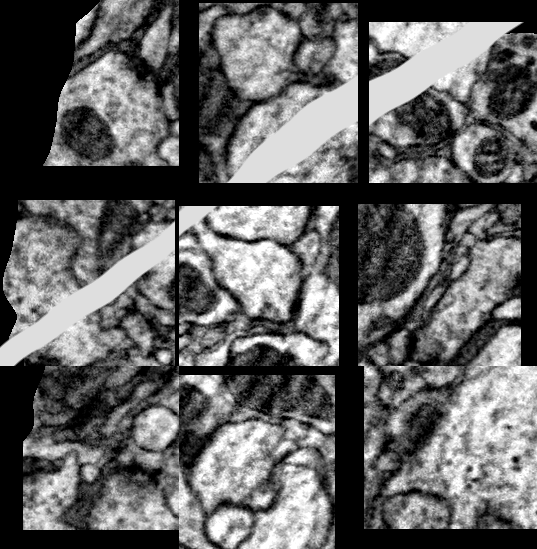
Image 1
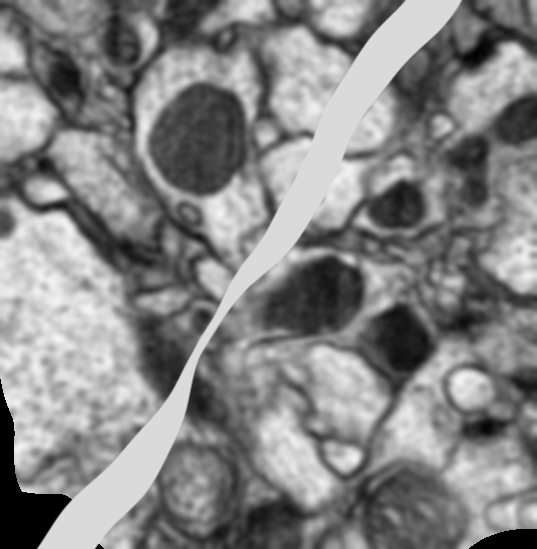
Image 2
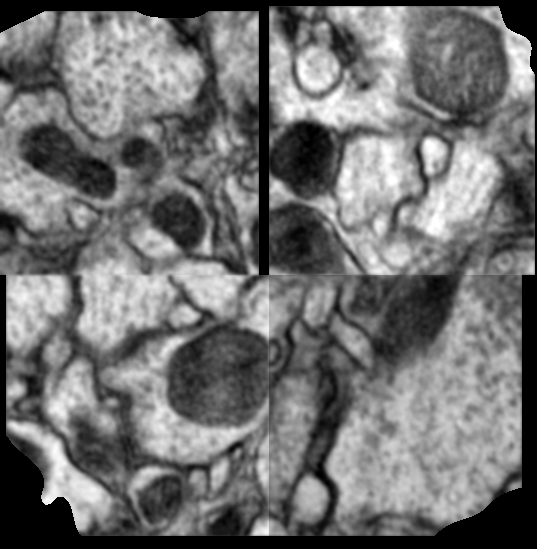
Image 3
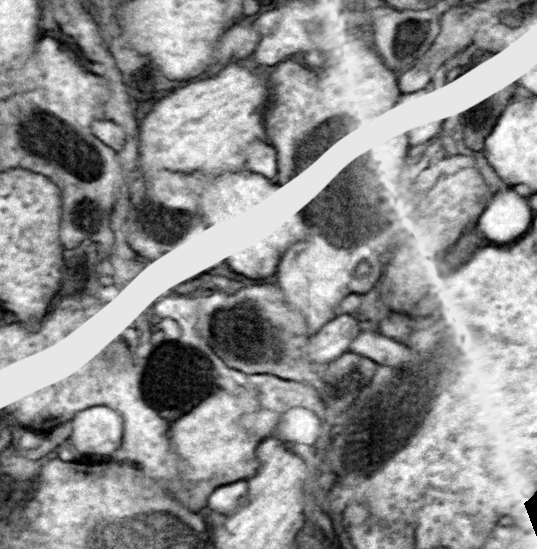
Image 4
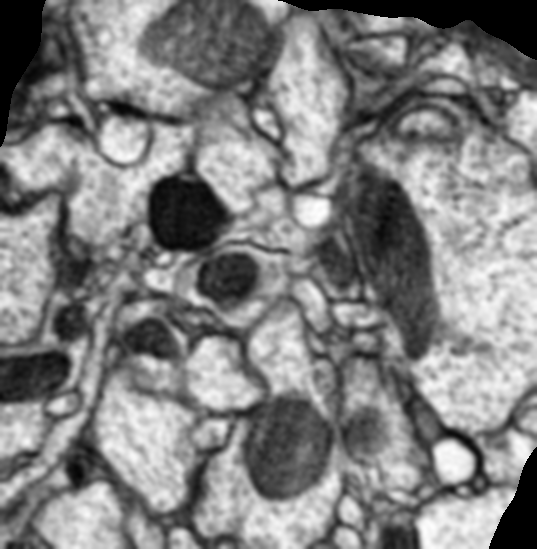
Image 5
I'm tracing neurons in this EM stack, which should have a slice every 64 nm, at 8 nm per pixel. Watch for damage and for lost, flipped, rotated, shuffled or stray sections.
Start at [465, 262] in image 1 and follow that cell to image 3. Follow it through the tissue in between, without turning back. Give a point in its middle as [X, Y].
[263, 466]

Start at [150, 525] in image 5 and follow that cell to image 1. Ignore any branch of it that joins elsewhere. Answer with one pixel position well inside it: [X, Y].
[312, 57]

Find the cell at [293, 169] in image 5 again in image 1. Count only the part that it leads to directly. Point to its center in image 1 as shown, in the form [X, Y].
[298, 523]

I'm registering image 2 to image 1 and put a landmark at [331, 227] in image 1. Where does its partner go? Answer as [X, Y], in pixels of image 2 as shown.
[243, 114]

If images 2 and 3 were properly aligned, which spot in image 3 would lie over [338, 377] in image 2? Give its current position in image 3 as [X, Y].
[364, 193]

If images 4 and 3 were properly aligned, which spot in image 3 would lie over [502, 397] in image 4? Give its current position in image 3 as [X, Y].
[464, 426]

